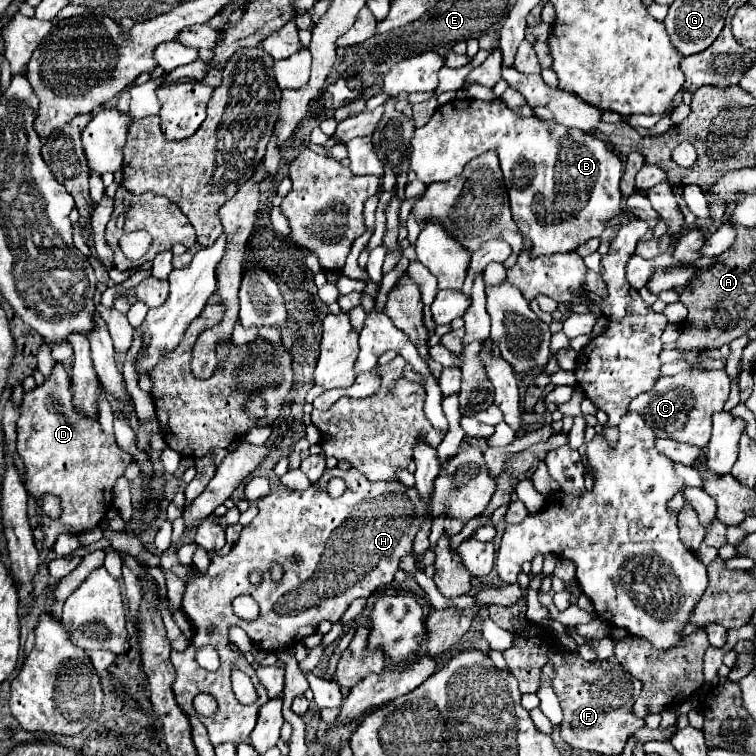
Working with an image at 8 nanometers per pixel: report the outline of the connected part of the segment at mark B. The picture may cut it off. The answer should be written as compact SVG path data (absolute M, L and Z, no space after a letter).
M451 100L445 106L439 106L423 128L415 130L411 146L411 170L415 170L417 178L427 186L459 176L463 172L463 166L477 158L477 154L495 148L507 184L511 216L521 236L531 242L531 256L571 252L587 240L599 238L605 230L607 220L625 218L625 196L619 192L623 164L611 150L607 150L601 138L561 124L543 122L535 116L523 118L503 102L487 104L481 100Z

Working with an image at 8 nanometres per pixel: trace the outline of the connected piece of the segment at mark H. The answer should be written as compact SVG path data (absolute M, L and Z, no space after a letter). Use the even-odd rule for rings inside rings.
M339 467L325 470L321 482L313 484L311 488L303 490L303 492L295 492L289 488L281 488L281 490L273 490L271 494L267 494L265 498L259 500L259 514L251 520L251 524L247 524L239 536L239 540L233 544L231 552L227 556L215 556L209 564L209 568L205 572L195 572L195 578L191 582L187 582L185 586L185 594L183 594L183 606L181 610L187 614L187 618L191 620L195 634L191 638L191 644L185 652L171 652L171 664L175 666L177 678L173 682L173 694L175 700L179 704L179 708L185 714L193 714L199 716L193 708L193 698L197 696L197 692L209 694L217 700L217 712L213 716L199 716L199 720L205 724L205 728L209 730L209 738L213 746L225 744L225 742L247 742L247 738L251 736L255 722L257 722L257 714L259 708L269 700L265 686L260 683L258 677L253 673L248 673L248 665L245 665L243 654L237 654L231 650L231 642L229 642L229 628L231 626L241 626L247 636L251 638L251 642L255 646L259 646L265 652L275 652L281 648L291 648L297 642L301 642L303 638L307 638L311 632L317 630L321 620L329 620L329 622L337 622L345 610L349 608L349 604L357 598L367 598L371 596L379 586L389 584L395 576L395 572L399 570L399 560L403 556L409 554L409 546L413 542L413 534L417 534L417 526L421 526L421 502L417 502L417 490L415 488L407 488L401 482L369 482L363 474L357 474L357 470L345 470L343 472ZM331 478L343 478L347 488L343 492L343 496L339 498L331 498L327 494L327 482ZM291 556L299 556L299 564L291 562ZM277 562L283 568L283 578L279 582L275 582L271 578L271 564ZM253 568L263 570L263 584L261 586L253 586L249 582L249 572ZM239 594L249 594L261 608L261 614L255 622L241 622L239 618L235 618L233 608L231 608L231 600L237 598ZM205 644L213 644L221 656L221 666L215 672L203 670L197 662L195 662L195 652L205 646ZM231 664L237 664L239 670L243 670L252 680L255 690L257 690L257 700L249 706L243 706L233 690L231 690Z

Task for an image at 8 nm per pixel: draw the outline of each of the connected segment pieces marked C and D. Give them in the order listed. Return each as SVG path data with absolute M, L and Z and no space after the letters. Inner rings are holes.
M695 370L681 372L675 376L661 376L651 392L639 394L629 410L639 412L659 438L671 438L677 442L705 448L711 438L711 414L721 412L729 396L729 378L725 370Z
M55 362L51 376L45 378L41 386L23 394L21 418L17 420L17 454L25 464L25 488L35 498L35 510L39 518L39 528L43 530L43 548L53 550L59 534L81 534L99 526L105 518L107 510L113 506L113 486L123 476L127 464L133 460L129 452L117 446L115 436L109 436L101 430L97 418L81 414L73 404L71 394L71 378L61 362ZM45 494L53 494L61 500L61 516L57 520L49 518L41 508L41 498Z

